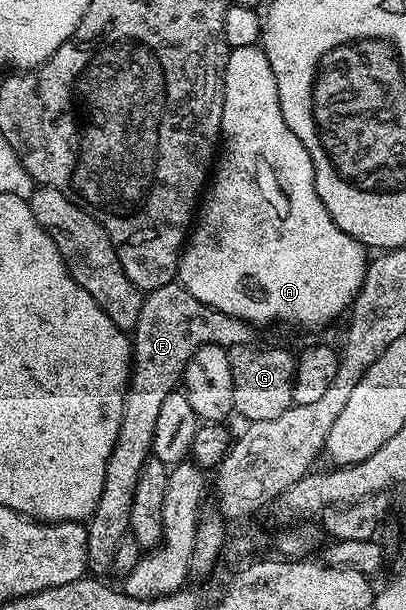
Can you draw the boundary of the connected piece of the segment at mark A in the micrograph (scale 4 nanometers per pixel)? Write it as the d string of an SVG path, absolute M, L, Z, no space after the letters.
M259 44L230 49L225 57L221 126L223 127L221 151L218 153L217 163L213 168L213 179L210 181L209 191L198 209L197 219L190 229L179 257L178 283L182 284L185 290L189 290L189 294L193 294L193 298L197 298L197 302L205 302L205 306L213 306L225 314L233 314L233 318L241 318L252 326L271 324L274 320L284 320L285 323L296 324L299 328L319 328L322 324L337 319L342 312L344 315L350 309L351 303L355 301L360 286L363 285L363 276L367 272L369 256L363 245L357 243L349 234L345 234L345 230L341 230L337 226L337 222L333 222L329 210L325 210L325 202L321 202L315 189L315 175L313 174L313 162L309 158L309 150L305 150L305 146L301 146L297 134L293 134L293 130L289 130L289 126L281 114L277 78L273 78L273 66L269 66L269 58L263 53Z

